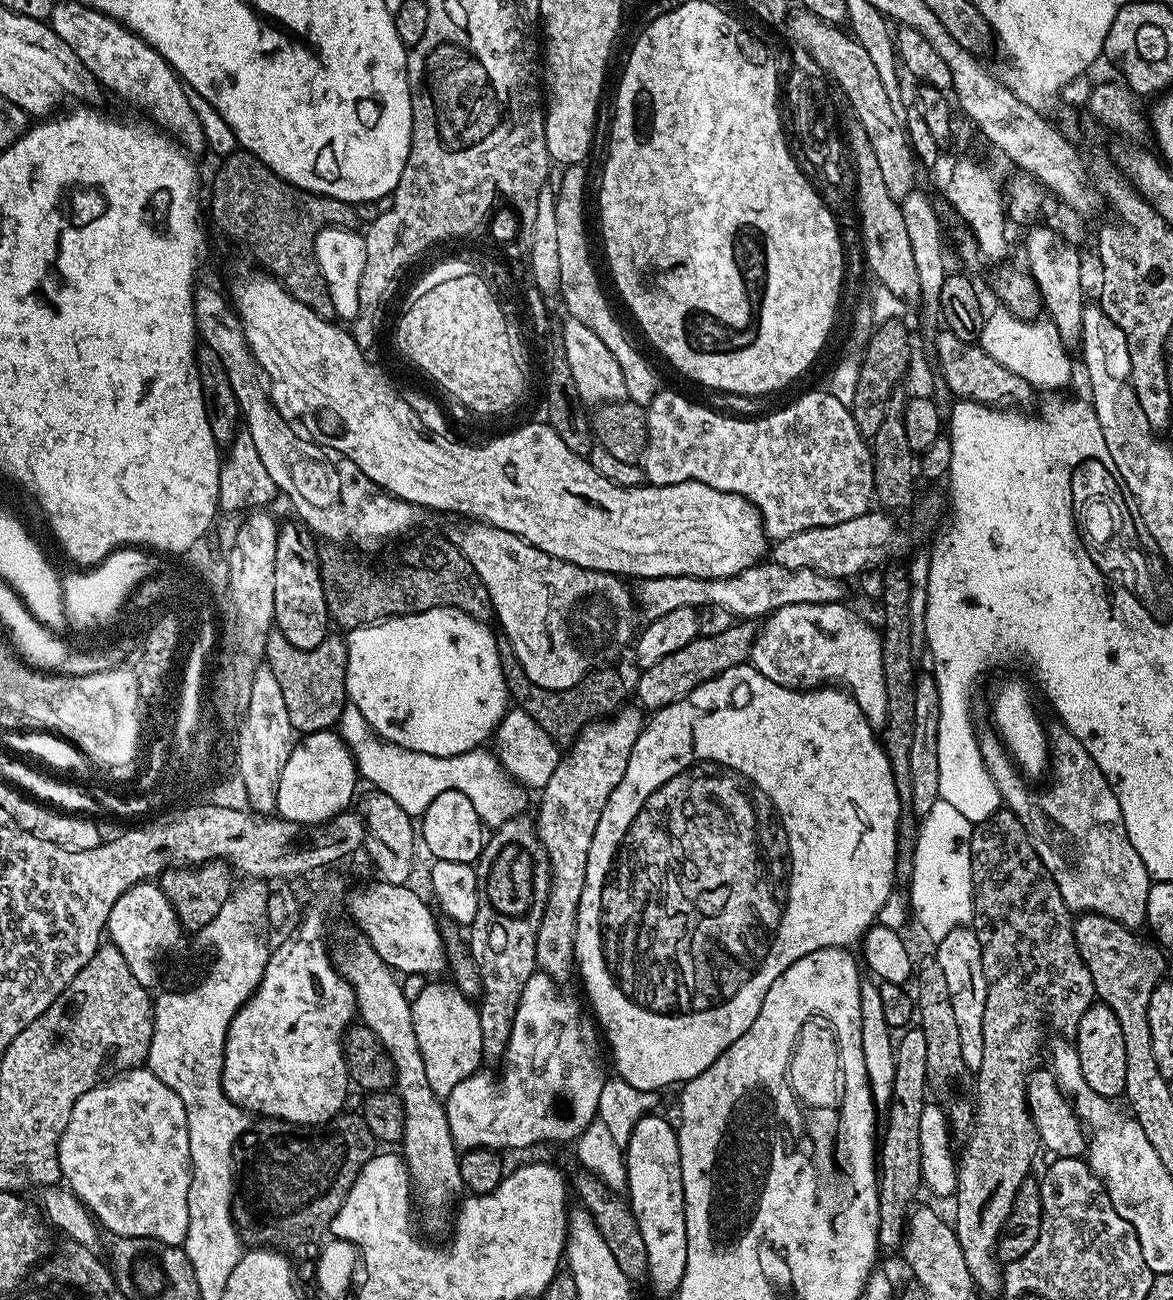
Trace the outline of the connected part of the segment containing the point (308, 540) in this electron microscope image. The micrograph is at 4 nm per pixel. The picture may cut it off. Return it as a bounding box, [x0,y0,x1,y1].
[274,519,330,650]

